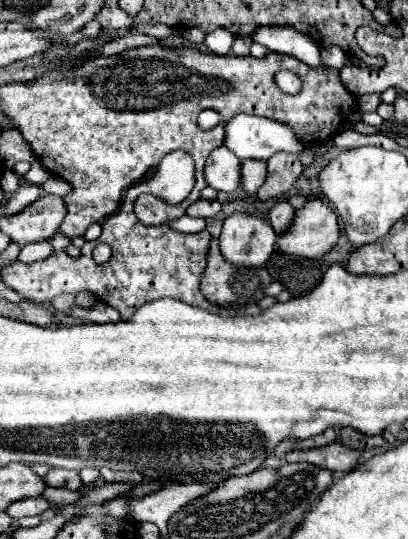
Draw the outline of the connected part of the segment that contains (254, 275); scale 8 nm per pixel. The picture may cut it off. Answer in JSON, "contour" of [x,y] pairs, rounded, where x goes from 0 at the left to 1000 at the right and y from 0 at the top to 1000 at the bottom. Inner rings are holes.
{"contour":[[[532,445],[517,449],[507,497],[502,497],[498,516],[493,516],[493,542],[512,560],[527,560],[537,568],[551,568],[551,564],[591,564],[591,568],[630,564],[650,549],[650,538],[659,534],[659,527],[664,527],[664,512],[650,497],[581,497],[581,494],[551,486],[551,479],[537,468]]]}

